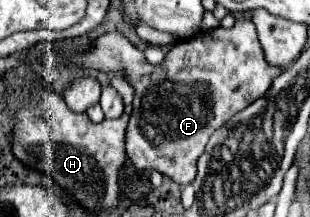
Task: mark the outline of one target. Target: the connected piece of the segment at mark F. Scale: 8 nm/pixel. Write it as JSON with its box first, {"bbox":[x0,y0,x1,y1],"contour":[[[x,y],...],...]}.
{"bbox":[38,19,284,185],"contour":[[[238,19],[234,27],[214,27],[208,31],[198,33],[190,41],[176,43],[168,53],[164,63],[152,67],[144,63],[142,51],[138,51],[122,33],[112,31],[98,37],[88,51],[82,55],[76,55],[72,59],[60,61],[60,55],[56,51],[46,51],[38,59],[46,69],[56,73],[60,77],[66,73],[66,69],[96,69],[102,73],[122,75],[126,81],[134,87],[134,103],[132,103],[132,115],[126,129],[126,153],[136,169],[156,169],[170,177],[172,181],[186,185],[192,183],[196,177],[196,161],[204,153],[204,147],[210,139],[210,135],[226,125],[236,113],[240,113],[244,107],[248,107],[252,101],[260,99],[272,85],[272,81],[284,73],[284,67],[272,65],[266,61],[262,45],[256,35],[256,27],[252,21]]]}

